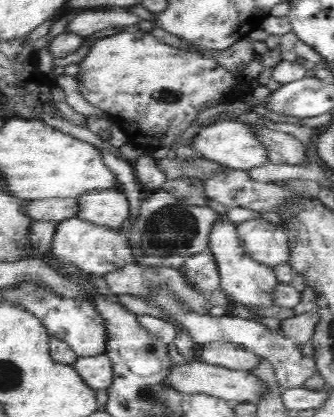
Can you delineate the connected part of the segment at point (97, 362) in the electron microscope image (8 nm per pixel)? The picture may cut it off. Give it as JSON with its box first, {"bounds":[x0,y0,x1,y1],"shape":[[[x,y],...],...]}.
{"bounds":[74,354,115,390],"shape":[[[106,354],[95,355],[95,357],[81,357],[74,363],[83,380],[92,388],[106,390],[113,384],[115,372]]]}

